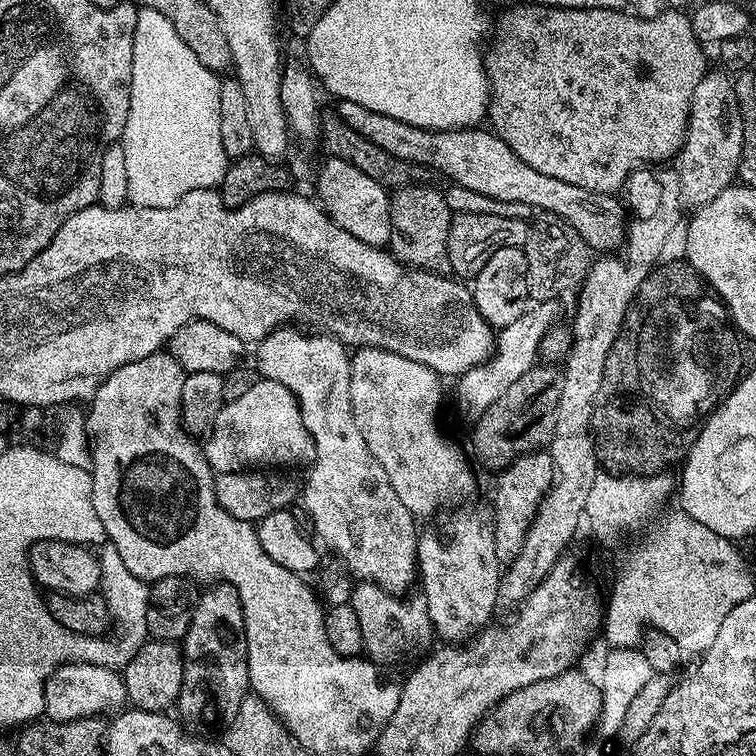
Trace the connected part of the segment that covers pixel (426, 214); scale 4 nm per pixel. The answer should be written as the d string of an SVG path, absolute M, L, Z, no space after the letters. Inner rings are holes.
M409 186L391 193L392 202L392 239L390 251L401 264L413 270L440 270L448 259L448 235L454 213L446 206L446 195L429 186Z

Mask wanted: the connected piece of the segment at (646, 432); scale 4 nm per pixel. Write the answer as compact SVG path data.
M687 259L672 260L661 263L649 272L648 277L640 283L636 297L632 299L631 306L626 310L626 318L622 322L622 330L618 338L610 346L610 354L606 358L606 370L602 378L602 390L598 390L598 398L592 415L592 439L596 442L596 459L601 469L612 474L631 474L634 476L650 476L665 471L667 464L683 461L686 456L686 440L684 432L691 433L707 417L708 413L716 409L724 397L729 396L736 388L736 383L746 371L744 364L744 344L741 333L734 327L724 301L713 294L704 280L692 269Z

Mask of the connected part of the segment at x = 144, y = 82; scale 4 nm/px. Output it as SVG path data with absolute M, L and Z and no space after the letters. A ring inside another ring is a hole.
M141 7L136 13L134 26L134 54L132 55L132 81L130 82L130 110L126 114L126 126L122 137L122 147L126 154L126 186L129 201L138 208L165 208L174 206L190 190L216 188L224 181L230 159L223 152L221 131L219 129L219 92L221 81L217 73L210 71L198 58L194 58L194 50L178 38L178 30L158 10ZM140 138L144 138L146 168L148 168L148 184L134 186L142 176L134 174L136 166L136 150L140 146Z

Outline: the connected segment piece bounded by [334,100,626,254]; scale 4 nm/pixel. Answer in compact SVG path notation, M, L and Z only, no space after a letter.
M342 100L335 106L335 115L344 120L352 132L362 134L362 138L386 150L386 154L394 154L394 158L420 164L433 173L445 172L454 183L461 184L465 193L478 190L478 194L486 194L486 198L518 202L534 210L554 214L574 226L589 249L596 251L597 248L600 254L611 253L625 243L626 208L615 195L586 190L582 186L570 186L570 182L538 174L534 166L526 166L526 162L522 162L522 158L518 158L518 154L514 154L510 146L506 146L506 142L498 139L491 130L483 132L483 127L477 126L431 132L428 128L415 128L406 122L386 118L386 114L366 110L364 106L358 106L358 102Z

